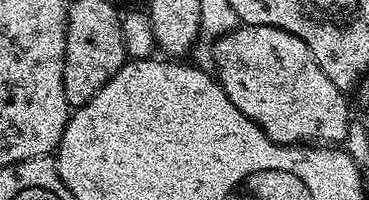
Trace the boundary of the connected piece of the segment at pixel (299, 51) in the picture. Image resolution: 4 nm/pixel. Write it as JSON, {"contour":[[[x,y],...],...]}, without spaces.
{"contour":[[[241,25],[234,29],[232,33],[223,35],[215,42],[213,45],[213,64],[215,66],[215,76],[220,81],[223,91],[227,95],[227,99],[231,99],[231,103],[235,103],[235,107],[239,107],[239,111],[243,111],[243,115],[247,115],[247,119],[251,119],[257,124],[277,145],[341,143],[341,140],[348,135],[349,105],[345,102],[346,94],[339,87],[335,87],[335,83],[331,83],[331,79],[327,79],[327,75],[323,75],[323,67],[319,67],[319,63],[315,63],[315,55],[311,55],[311,51],[307,51],[307,43],[303,43],[303,39],[295,39],[295,35],[291,35],[279,27]]]}

